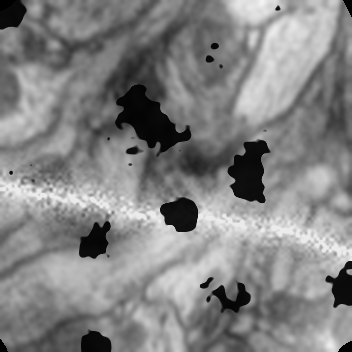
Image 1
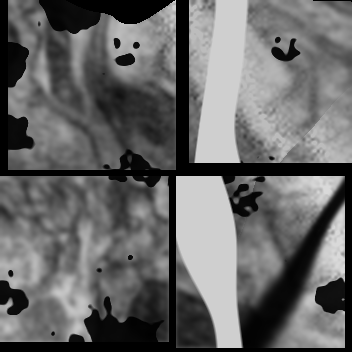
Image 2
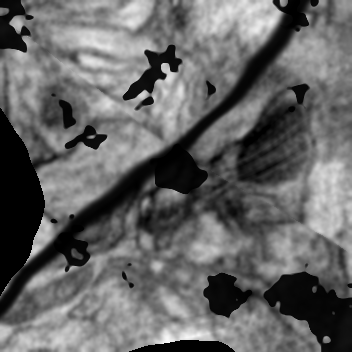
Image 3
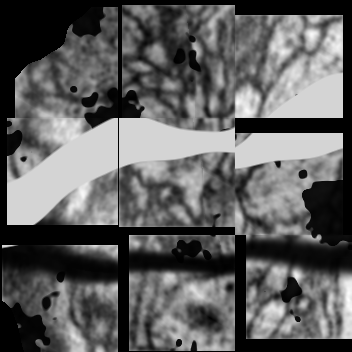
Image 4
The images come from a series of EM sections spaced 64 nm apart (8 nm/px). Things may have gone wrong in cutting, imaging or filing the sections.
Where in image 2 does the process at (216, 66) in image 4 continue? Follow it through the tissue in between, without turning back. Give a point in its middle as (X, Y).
(160, 188)

